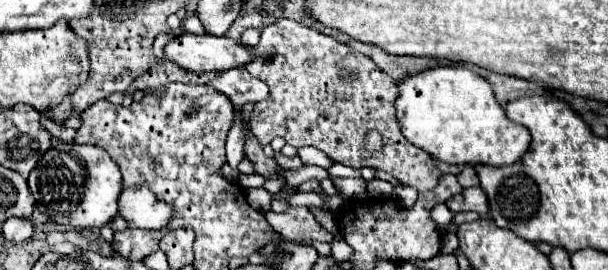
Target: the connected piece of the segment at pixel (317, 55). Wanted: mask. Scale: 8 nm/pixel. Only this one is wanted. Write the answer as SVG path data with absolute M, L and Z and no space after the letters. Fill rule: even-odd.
M277 19L265 27L257 49L261 53L273 53L269 61L253 61L245 67L269 87L269 97L255 105L249 123L263 147L273 137L283 137L295 149L305 145L317 147L333 163L355 169L383 169L399 179L401 185L415 187L417 191L429 191L437 185L443 173L435 167L435 159L409 143L401 133L399 119L395 117L397 83L369 57L293 19ZM369 129L377 129L383 135L385 147L381 153L365 153L363 137Z

